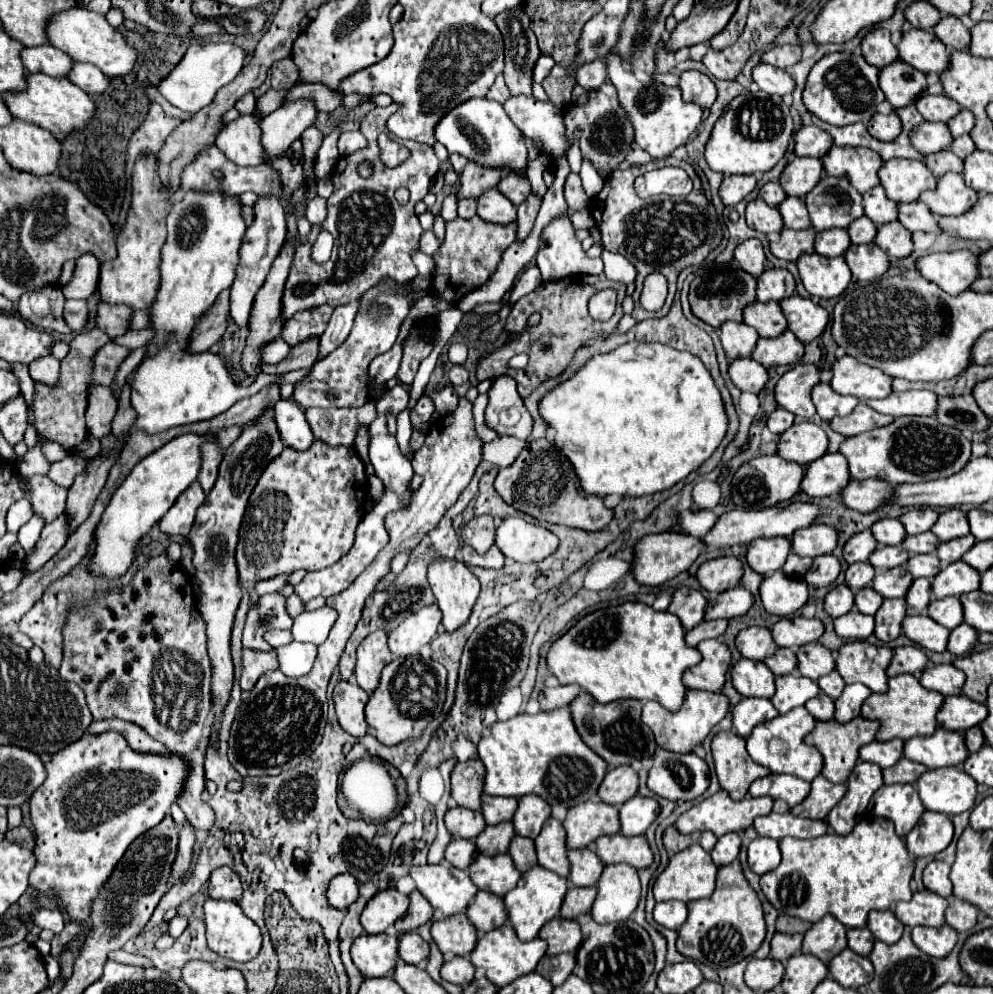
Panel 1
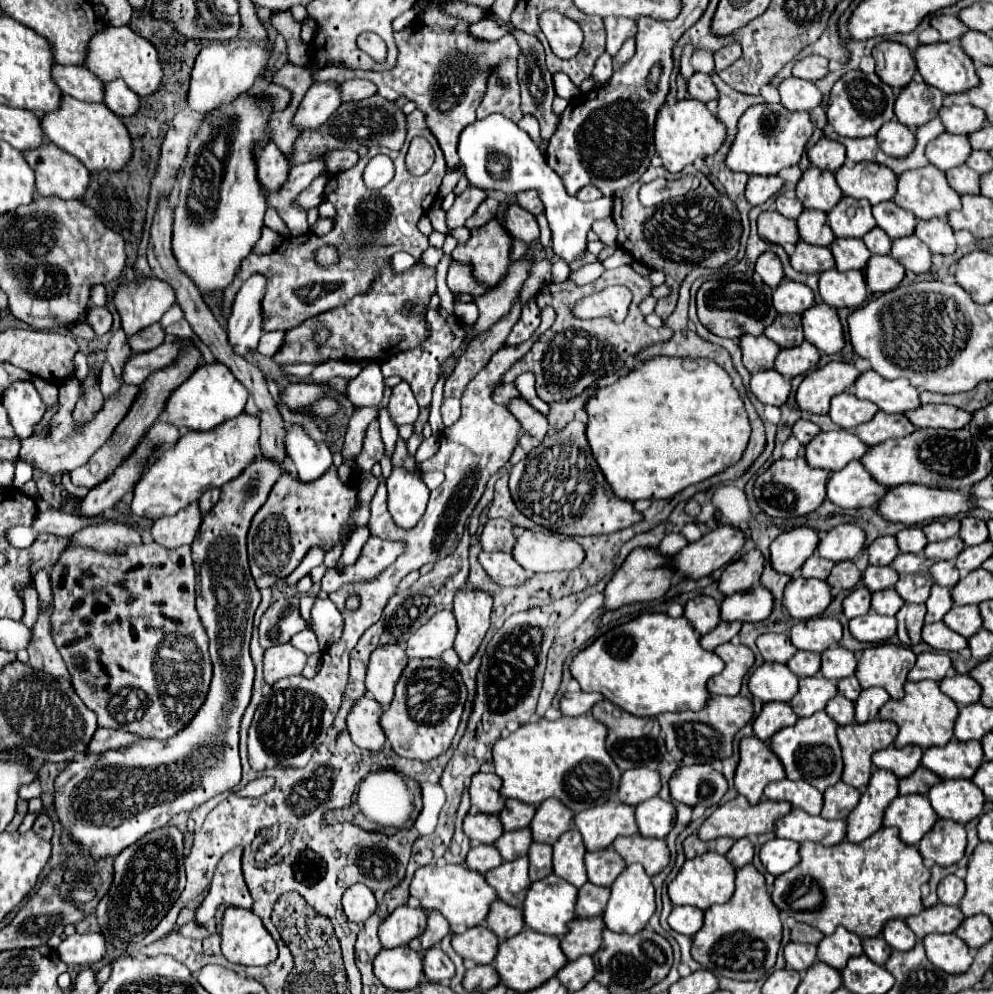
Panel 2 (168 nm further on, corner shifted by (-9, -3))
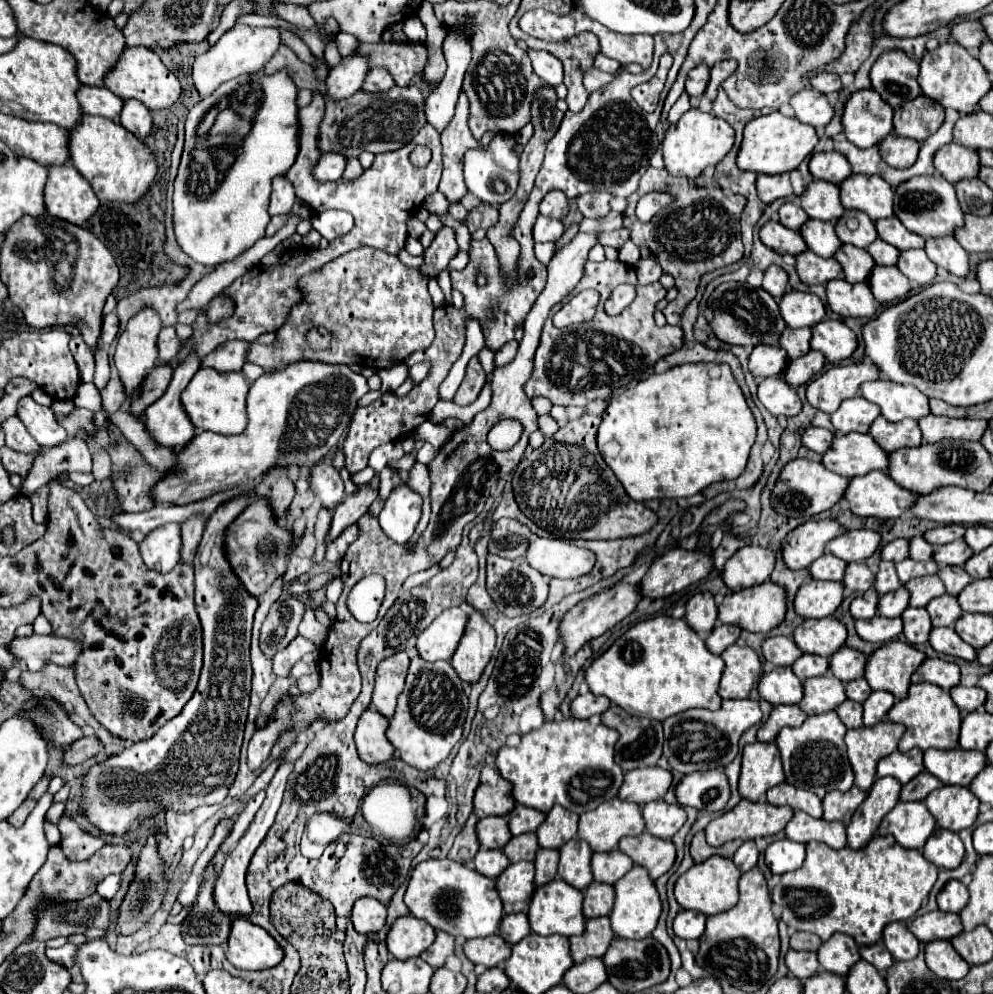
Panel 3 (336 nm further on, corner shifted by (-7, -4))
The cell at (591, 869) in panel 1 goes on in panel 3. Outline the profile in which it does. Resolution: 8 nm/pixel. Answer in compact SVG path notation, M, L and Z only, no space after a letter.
M611 850L603 854L593 854L591 866L593 866L595 880L605 884L615 884L633 868L633 860L621 850Z

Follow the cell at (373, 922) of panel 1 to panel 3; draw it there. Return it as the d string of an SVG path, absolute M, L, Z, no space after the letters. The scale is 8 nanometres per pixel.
M413 916L397 918L387 934L387 948L397 960L415 958L435 942L435 930Z

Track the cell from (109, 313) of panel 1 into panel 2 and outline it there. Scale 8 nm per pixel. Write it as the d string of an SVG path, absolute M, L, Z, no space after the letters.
M153 323L145 329L141 329L141 333L135 333L133 337L127 337L127 345L131 347L131 351L149 351L155 349L163 343L165 331L159 323Z

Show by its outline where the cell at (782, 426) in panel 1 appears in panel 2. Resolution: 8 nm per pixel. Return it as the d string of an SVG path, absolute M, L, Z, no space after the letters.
M801 419L801 421L797 421L797 423L793 425L793 429L791 429L791 435L797 437L803 445L809 443L817 433L819 433L819 427L817 427L815 423L811 423L809 419Z

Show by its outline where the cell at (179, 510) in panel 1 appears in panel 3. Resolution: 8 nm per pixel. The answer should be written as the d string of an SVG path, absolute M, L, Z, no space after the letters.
M165 524L149 532L141 542L141 556L147 568L155 572L171 572L179 562L181 550L181 526Z

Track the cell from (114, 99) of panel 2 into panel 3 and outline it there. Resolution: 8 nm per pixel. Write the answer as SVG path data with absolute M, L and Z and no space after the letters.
M125 100L123 112L121 112L121 124L131 134L135 134L137 138L145 140L151 134L153 116L151 116L151 112L139 100Z

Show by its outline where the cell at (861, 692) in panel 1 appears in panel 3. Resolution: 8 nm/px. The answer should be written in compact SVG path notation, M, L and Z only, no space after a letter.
M873 692L863 704L865 726L875 726L877 722L881 722L893 704L895 704L895 696L891 692Z

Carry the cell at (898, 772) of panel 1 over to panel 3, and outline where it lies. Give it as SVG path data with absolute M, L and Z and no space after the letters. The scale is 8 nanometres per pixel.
M921 772L919 776L915 776L911 782L907 782L901 790L901 800L903 802L921 802L927 798L927 794L931 794L933 790L941 788L943 784L929 772Z

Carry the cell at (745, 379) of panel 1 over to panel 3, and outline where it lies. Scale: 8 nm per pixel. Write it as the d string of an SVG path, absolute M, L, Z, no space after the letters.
M783 376L779 378L765 378L759 384L759 392L757 392L761 404L773 414L773 416L795 416L801 412L801 400L797 396L797 392L783 380Z

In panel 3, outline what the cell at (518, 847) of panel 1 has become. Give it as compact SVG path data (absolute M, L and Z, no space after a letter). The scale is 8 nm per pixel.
M539 850L535 858L535 884L543 886L557 876L557 864L559 864L559 850Z

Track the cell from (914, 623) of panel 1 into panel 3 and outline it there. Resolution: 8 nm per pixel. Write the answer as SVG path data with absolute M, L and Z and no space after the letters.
M933 628L929 642L937 652L955 656L955 658L961 658L967 662L973 662L975 654L977 654L977 650L973 646L969 646L967 642L963 642L961 636L953 628Z

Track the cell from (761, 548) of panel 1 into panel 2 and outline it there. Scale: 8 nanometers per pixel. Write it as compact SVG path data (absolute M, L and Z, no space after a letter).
M795 527L787 533L781 533L771 543L771 567L777 573L793 575L815 553L819 537L819 531L811 527Z

